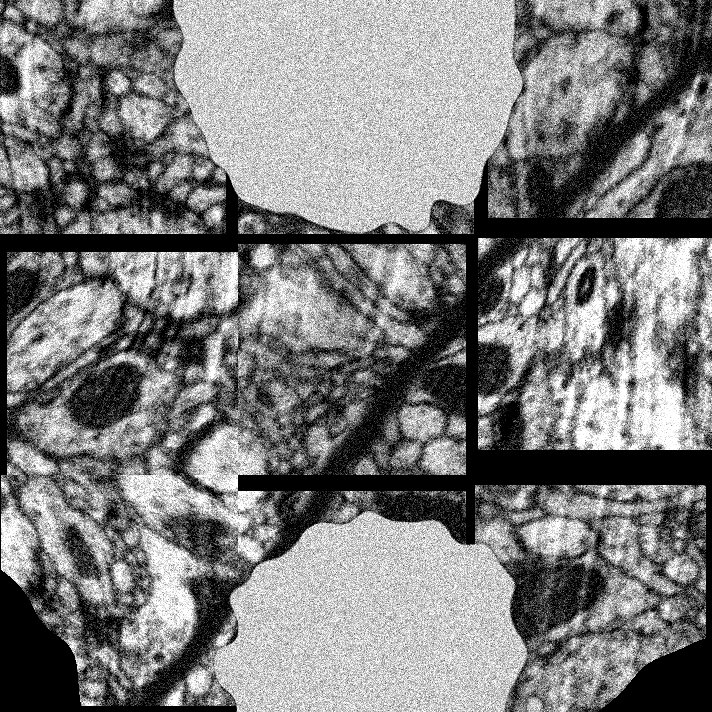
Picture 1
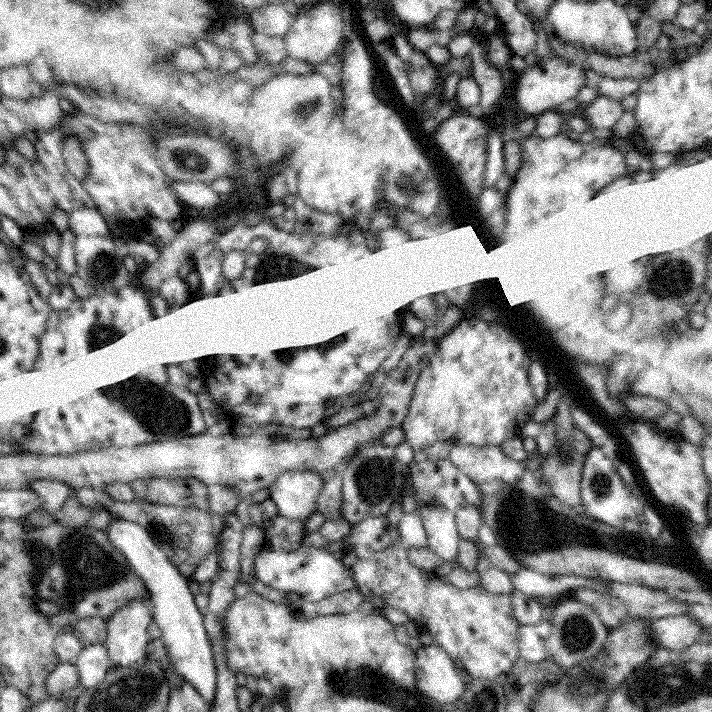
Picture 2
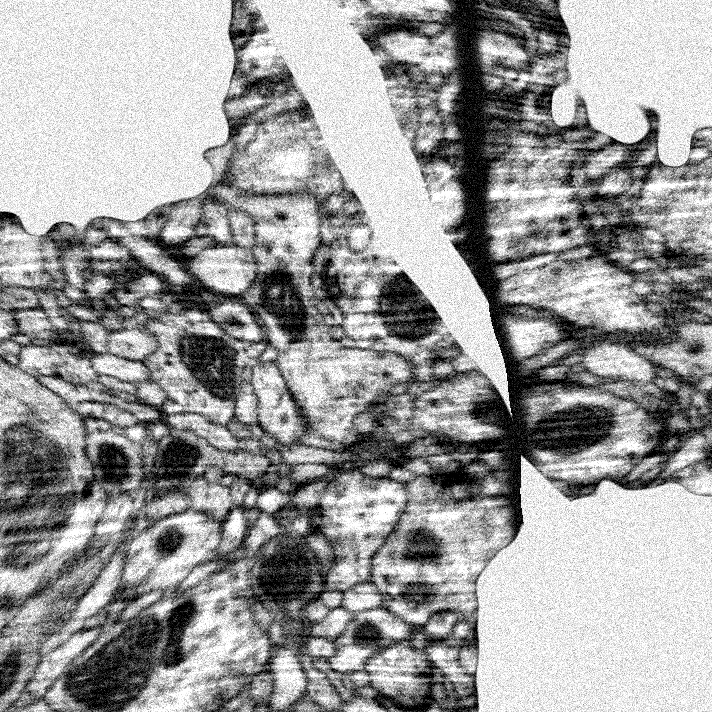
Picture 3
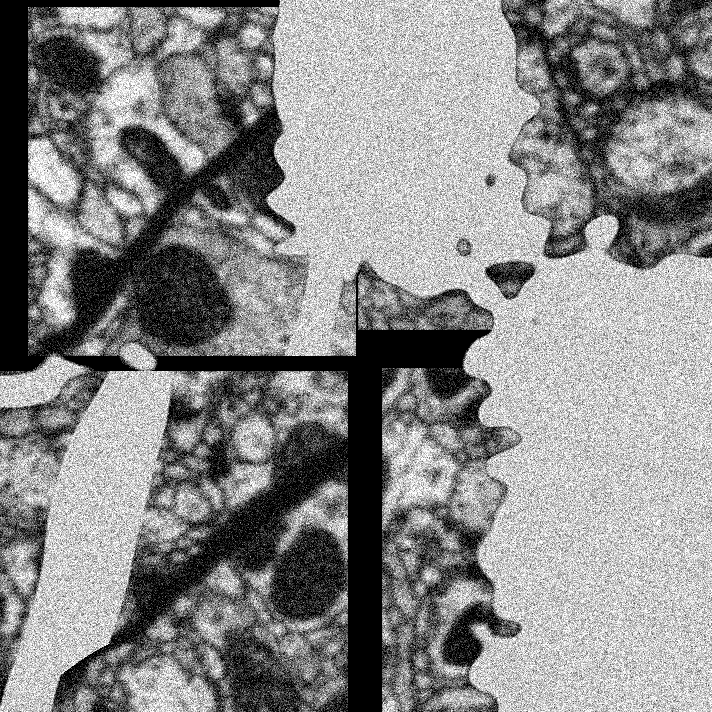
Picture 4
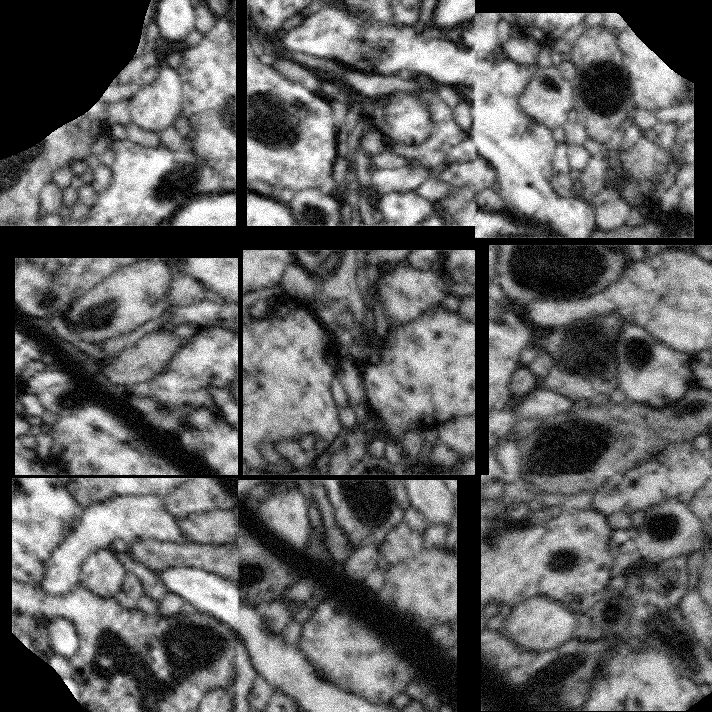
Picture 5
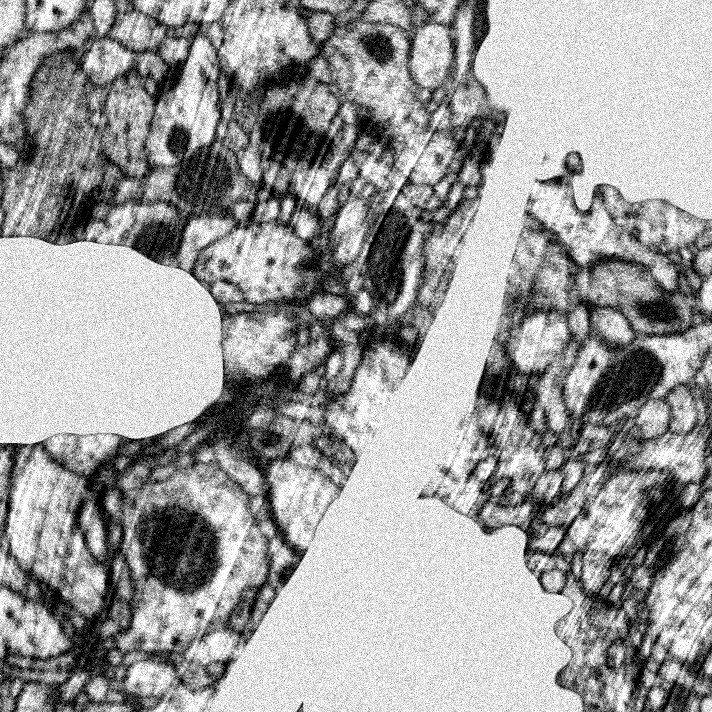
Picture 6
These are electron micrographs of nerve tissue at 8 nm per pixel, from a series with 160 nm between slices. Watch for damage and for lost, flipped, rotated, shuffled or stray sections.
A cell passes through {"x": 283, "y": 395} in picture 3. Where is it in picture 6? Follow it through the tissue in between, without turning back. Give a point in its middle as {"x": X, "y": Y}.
{"x": 269, "y": 261}

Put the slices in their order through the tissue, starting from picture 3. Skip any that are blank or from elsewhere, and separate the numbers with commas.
3, 2, 5, 6, 1, 4

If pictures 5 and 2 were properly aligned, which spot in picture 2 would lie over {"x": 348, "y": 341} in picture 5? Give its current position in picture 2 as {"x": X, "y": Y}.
{"x": 410, "y": 331}

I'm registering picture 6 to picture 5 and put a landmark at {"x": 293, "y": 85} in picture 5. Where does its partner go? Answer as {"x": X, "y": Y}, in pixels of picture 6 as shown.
{"x": 127, "y": 547}

